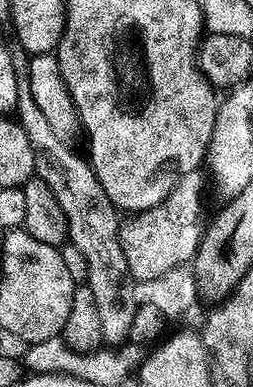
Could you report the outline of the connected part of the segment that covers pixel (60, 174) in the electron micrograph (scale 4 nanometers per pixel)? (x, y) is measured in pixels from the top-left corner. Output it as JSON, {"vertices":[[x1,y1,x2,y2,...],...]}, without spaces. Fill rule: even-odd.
{"vertices":[[27,102,27,106,23,106,22,116,18,117,17,121,26,128,35,149,35,174,45,184,49,184,49,192,57,196,57,204,61,204,61,212,65,212,70,245,76,246,81,251,81,256,85,256,85,284,93,292,97,304,103,341,107,344,126,343,129,324,137,313,141,298,140,295,135,295,137,283,129,272,125,248,121,248,120,211,116,210,105,196,105,190,101,188,101,182,97,180,90,161,82,153,74,154,66,146,68,143,55,135,45,116,37,112,37,104]]}

